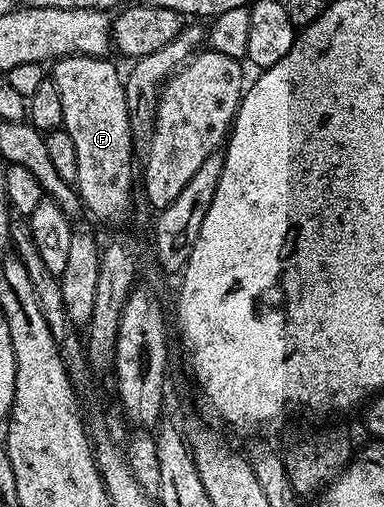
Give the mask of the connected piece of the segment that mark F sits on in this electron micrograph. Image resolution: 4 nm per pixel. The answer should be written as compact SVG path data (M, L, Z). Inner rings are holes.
M66 55L54 62L51 67L51 78L53 83L59 89L59 101L63 101L63 129L75 141L75 157L77 158L77 181L76 189L86 212L90 211L97 219L102 219L105 223L117 223L129 211L129 206L133 203L133 155L135 148L133 146L133 134L129 124L129 114L127 113L127 97L125 96L125 85L122 72L117 72L117 67L105 57L96 55Z

